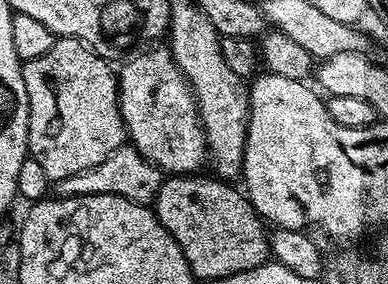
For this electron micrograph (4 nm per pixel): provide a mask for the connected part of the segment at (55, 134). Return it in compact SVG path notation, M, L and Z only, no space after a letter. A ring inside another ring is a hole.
M58 37L43 57L27 59L21 64L29 102L29 155L39 161L50 181L75 177L75 173L107 161L126 142L125 122L117 100L117 75L114 68L113 71L109 68L109 62L106 56L97 55L79 39Z

